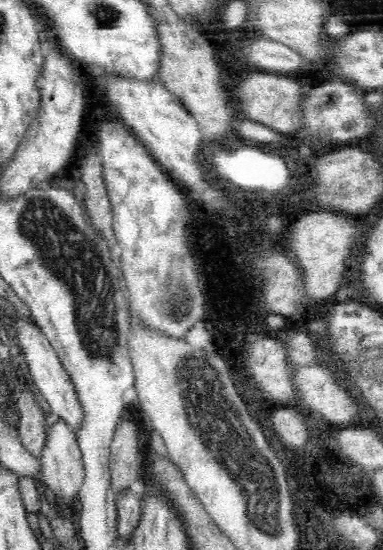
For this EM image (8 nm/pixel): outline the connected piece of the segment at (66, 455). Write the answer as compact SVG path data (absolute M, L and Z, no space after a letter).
M59 418L55 424L48 428L45 449L39 457L41 459L44 486L55 494L57 504L71 508L71 504L79 496L80 488L84 481L84 462L75 430L67 425L67 422Z

